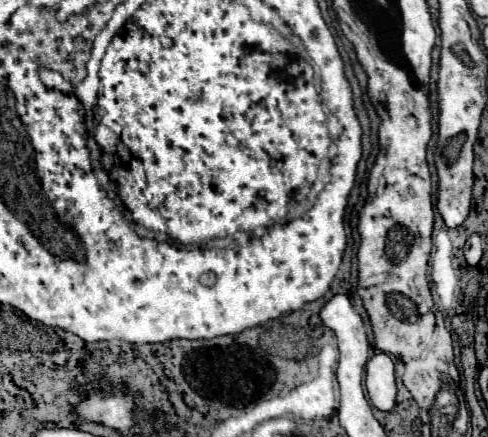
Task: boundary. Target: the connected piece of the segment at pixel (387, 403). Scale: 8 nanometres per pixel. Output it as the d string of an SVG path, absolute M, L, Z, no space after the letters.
M375 354L365 366L365 386L371 404L381 411L391 411L395 404L395 372L387 354Z

